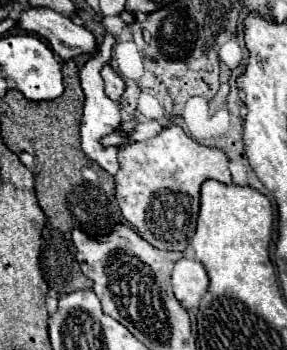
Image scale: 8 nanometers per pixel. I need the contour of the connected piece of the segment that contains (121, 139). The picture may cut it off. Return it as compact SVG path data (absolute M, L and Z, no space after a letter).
M126 118L126 120L120 124L118 130L114 130L114 132L102 136L102 140L100 140L102 148L108 148L108 146L118 146L118 148L122 148L122 146L132 144L132 142L134 142L134 140L132 140L132 134L134 134L134 128L136 128L136 126L138 126L138 120Z

